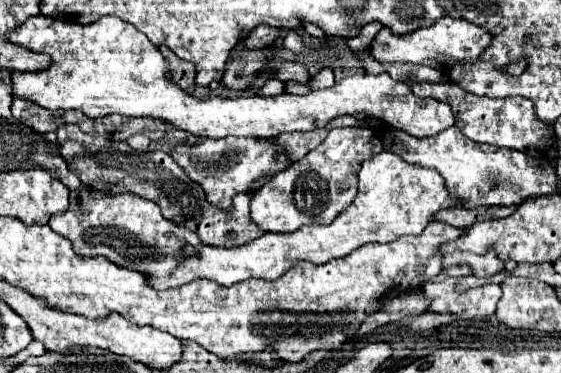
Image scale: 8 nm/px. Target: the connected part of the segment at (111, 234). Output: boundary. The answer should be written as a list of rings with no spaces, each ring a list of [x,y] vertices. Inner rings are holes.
[[[379,153],[367,159],[359,171],[359,193],[353,199],[353,203],[329,225],[305,225],[297,229],[295,233],[265,233],[259,239],[253,239],[241,247],[211,247],[205,245],[197,233],[189,229],[181,229],[181,225],[175,225],[173,221],[167,221],[161,215],[161,209],[147,199],[141,199],[133,193],[121,193],[121,195],[107,195],[103,191],[95,191],[91,187],[81,187],[79,191],[71,191],[71,203],[69,209],[63,213],[57,213],[51,217],[49,227],[69,239],[73,243],[73,251],[81,257],[105,257],[113,261],[115,265],[121,265],[123,269],[133,269],[141,271],[149,277],[149,285],[155,289],[169,289],[169,287],[179,287],[183,283],[189,283],[193,279],[211,279],[219,285],[233,285],[237,281],[245,281],[251,277],[257,279],[277,279],[281,277],[287,269],[291,269],[299,261],[311,261],[311,263],[327,263],[337,257],[345,257],[351,251],[359,249],[361,245],[369,241],[379,241],[379,243],[391,243],[403,235],[419,235],[427,223],[433,221],[433,215],[441,209],[447,207],[457,207],[459,201],[455,197],[449,197],[445,183],[441,175],[435,169],[425,169],[421,165],[409,165],[405,163],[399,155],[395,153]],[[183,245],[193,245],[197,253],[193,255],[183,255]]]

